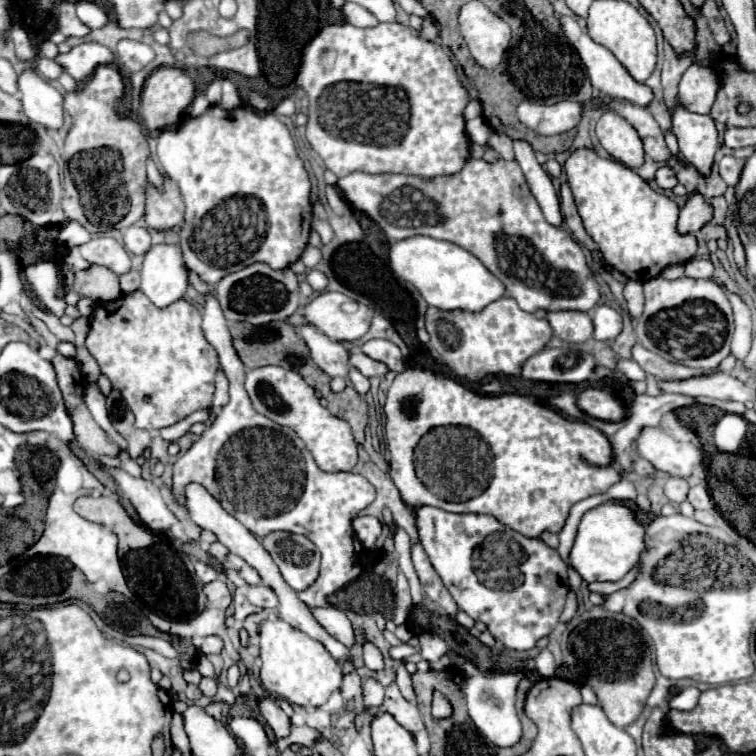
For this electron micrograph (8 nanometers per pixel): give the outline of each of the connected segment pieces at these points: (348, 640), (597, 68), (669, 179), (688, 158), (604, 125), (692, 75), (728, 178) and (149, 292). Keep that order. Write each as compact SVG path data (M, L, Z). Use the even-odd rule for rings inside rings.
M325 606L325 608L309 608L309 612L313 614L313 618L339 642L343 642L347 648L355 642L353 638L353 628L349 618L345 616L345 612L341 612L339 608L333 606Z
M557 16L559 18L559 24L561 24L561 30L565 34L565 38L575 46L575 50L579 52L583 64L585 64L585 70L587 70L587 76L593 84L595 90L611 96L611 98L619 98L619 100L629 100L633 104L639 104L639 106L647 106L651 100L653 100L653 92L649 86L641 84L641 82L635 82L631 80L631 76L627 76L627 70L619 64L619 60L615 60L615 56L603 48L601 44L593 42L591 36L587 34L587 30L583 30L575 18L569 18L569 16Z
M663 166L663 168L659 168L657 170L657 174L655 174L655 180L657 180L657 184L661 186L661 188L675 188L677 186L677 176L675 176L675 172L673 172L673 168L669 168L669 166Z
M681 102L669 108L671 128L679 142L679 154L687 164L697 166L697 170L707 176L713 164L713 156L719 148L719 132L715 120L709 114L689 112Z
M605 112L595 126L595 134L601 142L601 146L611 154L613 160L629 166L639 168L643 164L643 142L639 140L639 134L627 120L613 112Z
M691 64L679 82L679 98L695 112L709 112L719 90L719 76L713 68Z
M723 156L719 162L719 174L727 186L735 186L739 182L741 168L737 166L737 160L733 156Z
M159 244L145 254L141 268L141 292L157 306L165 308L183 298L187 288L187 268L177 244Z

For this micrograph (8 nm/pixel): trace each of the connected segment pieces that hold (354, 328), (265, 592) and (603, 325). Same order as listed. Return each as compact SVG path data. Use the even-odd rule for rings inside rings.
M323 292L313 298L301 314L323 334L337 342L355 342L371 328L369 306L343 296L341 292Z
M259 586L259 588L255 588L253 590L253 594L249 596L251 600L255 600L259 606L263 606L263 608L277 608L277 596L275 596L275 592L273 590L269 590L269 588L265 588L265 586Z
M607 304L597 306L593 314L593 324L595 324L595 332L593 332L595 340L615 340L623 330L621 314Z

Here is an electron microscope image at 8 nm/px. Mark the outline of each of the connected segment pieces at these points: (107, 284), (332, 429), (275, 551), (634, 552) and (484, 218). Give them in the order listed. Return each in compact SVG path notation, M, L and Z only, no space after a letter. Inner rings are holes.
M91 266L75 274L75 284L93 302L111 302L121 296L119 276L105 266Z
M281 366L255 368L245 374L245 390L259 414L275 420L277 424L289 426L299 434L323 472L349 472L357 464L357 444L351 436L349 424L319 404L315 390L299 372L285 370Z
M277 530L263 536L261 544L293 590L305 590L305 586L317 580L321 556L309 538Z
M607 502L589 510L579 524L579 532L569 556L569 562L587 582L617 582L639 560L645 550L645 524L637 520L635 512L619 502Z
M467 160L465 168L451 176L435 176L433 180L405 174L365 174L353 172L339 178L339 190L353 208L367 212L387 234L389 242L399 242L411 236L431 236L437 240L453 242L473 256L477 256L507 288L507 296L515 298L525 312L545 310L581 310L587 312L599 302L599 286L585 262L581 246L571 234L545 220L535 196L525 184L525 176L519 164L497 160L493 164L485 160Z

